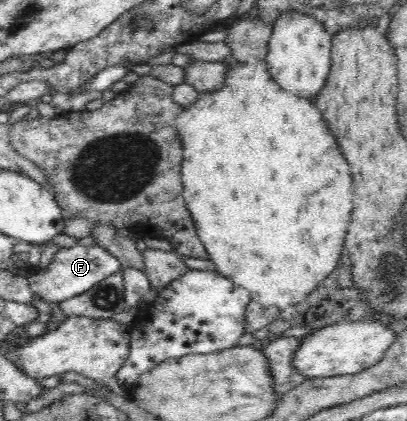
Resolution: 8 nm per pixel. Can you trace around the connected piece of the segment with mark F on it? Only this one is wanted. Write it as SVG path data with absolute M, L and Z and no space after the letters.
M77 243L70 248L59 248L45 270L40 269L40 273L28 275L27 278L33 295L39 295L48 303L60 303L87 292L93 285L99 284L105 277L120 269L122 267L119 259L102 246L96 244L84 246Z

